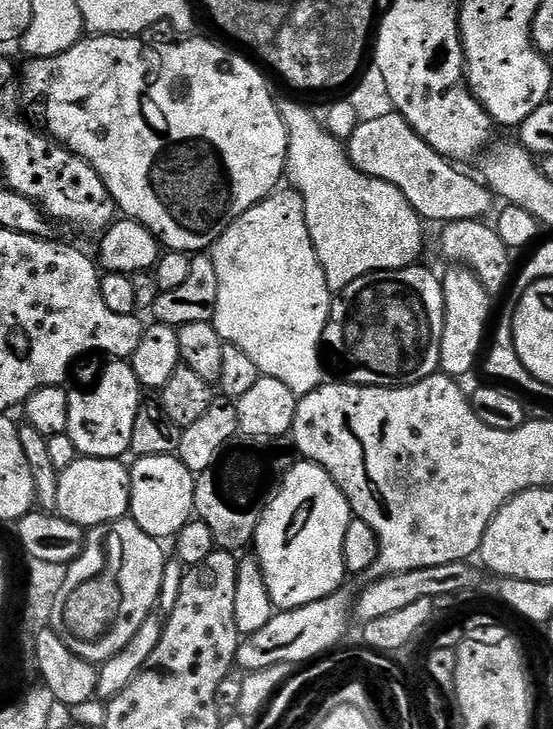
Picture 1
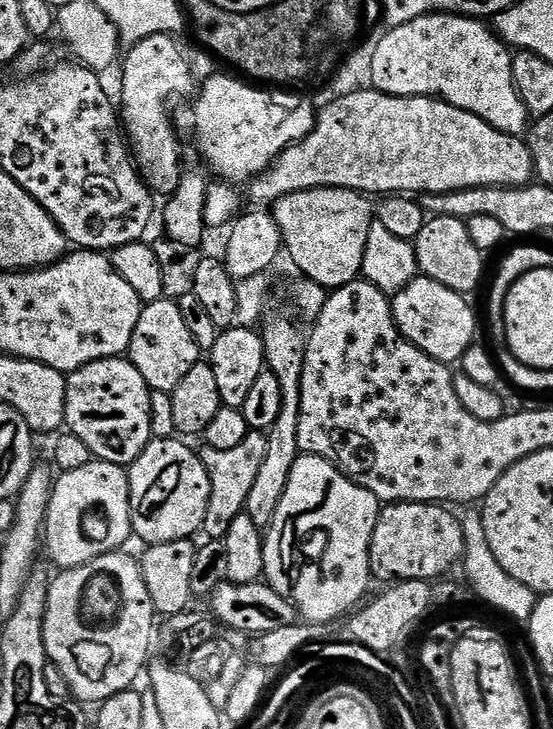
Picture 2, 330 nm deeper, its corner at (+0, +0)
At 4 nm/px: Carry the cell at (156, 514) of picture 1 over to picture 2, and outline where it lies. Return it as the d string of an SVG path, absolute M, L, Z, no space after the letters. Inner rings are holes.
M153 438L142 450L142 454L127 469L132 530L137 537L144 539L145 545L174 542L195 537L204 527L206 502L210 502L210 478L206 466L195 451L191 452L180 438L157 440Z

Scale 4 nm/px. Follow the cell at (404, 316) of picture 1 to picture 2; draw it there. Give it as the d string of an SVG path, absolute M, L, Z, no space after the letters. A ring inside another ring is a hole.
M417 275L401 292L391 297L392 313L398 330L408 343L418 346L430 358L452 366L463 361L466 350L477 343L476 312L468 305L469 297L463 292L455 292L442 282L434 282L426 275Z

